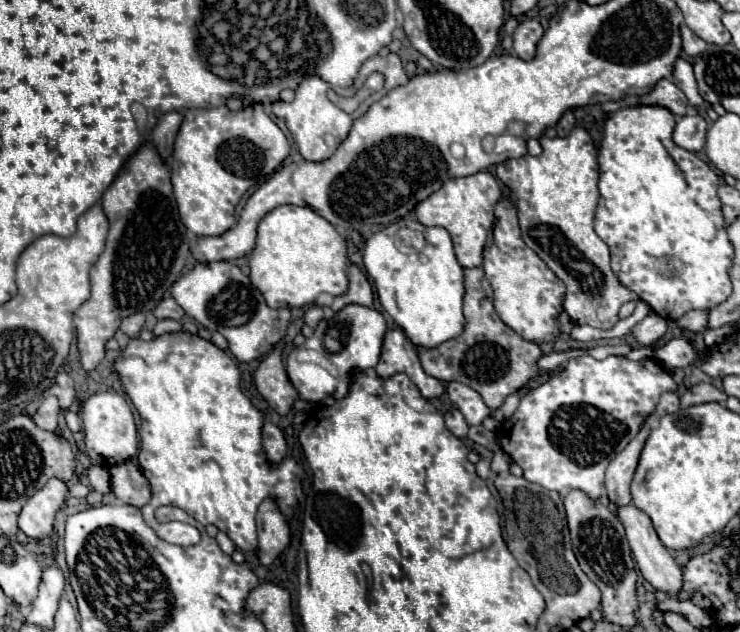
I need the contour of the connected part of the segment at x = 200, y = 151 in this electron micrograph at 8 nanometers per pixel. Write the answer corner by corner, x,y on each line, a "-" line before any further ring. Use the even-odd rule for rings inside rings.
251,104
241,112
231,112
227,106
209,108
209,110
187,110
183,124
175,138
173,164
171,164
171,182
173,194
177,200
179,216
185,226
197,236
219,236
235,224
235,206
241,196
257,184
259,176
269,176
289,154
291,146
281,128
265,114
261,104

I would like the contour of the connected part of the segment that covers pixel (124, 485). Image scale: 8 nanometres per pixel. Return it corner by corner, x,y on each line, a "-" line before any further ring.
127,460
123,464
111,466
111,492
129,506
145,506
151,498
151,486
147,478
141,474
135,460

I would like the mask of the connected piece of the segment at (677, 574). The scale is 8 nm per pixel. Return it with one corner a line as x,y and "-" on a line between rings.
627,504
627,506
619,506
617,508
617,516
619,520
623,522
625,526
625,532
627,532
627,540
629,540
629,546
633,550
633,558
641,570
641,574
645,576
645,580
649,584
653,584
655,588
659,588
661,592
667,592
667,594
677,594
681,590
681,568
679,564
673,560
673,556
669,554
669,550
661,544
655,528
653,528
653,522
651,518
639,510
635,504

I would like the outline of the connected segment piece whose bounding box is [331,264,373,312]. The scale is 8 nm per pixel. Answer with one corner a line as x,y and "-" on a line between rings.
357,264
349,266
349,290
341,296
335,296
331,310
337,312
343,306
347,306
349,302
353,304
363,304
363,306
373,306
373,290
371,284
367,280
367,276
363,274
363,270

